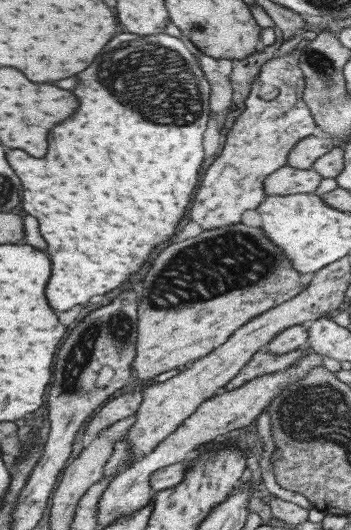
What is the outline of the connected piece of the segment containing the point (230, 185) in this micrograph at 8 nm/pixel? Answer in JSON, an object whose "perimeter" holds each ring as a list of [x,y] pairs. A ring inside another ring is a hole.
{"perimeter":[[[301,45],[295,46],[295,51],[284,56],[277,56],[264,61],[254,78],[254,83],[250,85],[249,93],[244,99],[243,111],[235,118],[231,124],[227,135],[225,135],[225,145],[221,152],[213,160],[213,163],[207,167],[205,177],[199,183],[199,189],[193,197],[189,217],[193,223],[197,223],[202,231],[217,229],[218,227],[229,226],[232,223],[239,223],[241,213],[248,209],[255,209],[264,198],[263,180],[276,169],[286,164],[286,157],[289,150],[295,146],[297,141],[305,137],[312,136],[311,131],[316,126],[311,117],[309,108],[301,99],[302,89],[304,88],[304,79],[298,66],[297,49]],[[268,83],[277,89],[277,95],[270,101],[265,101],[257,96],[258,85]]]}

